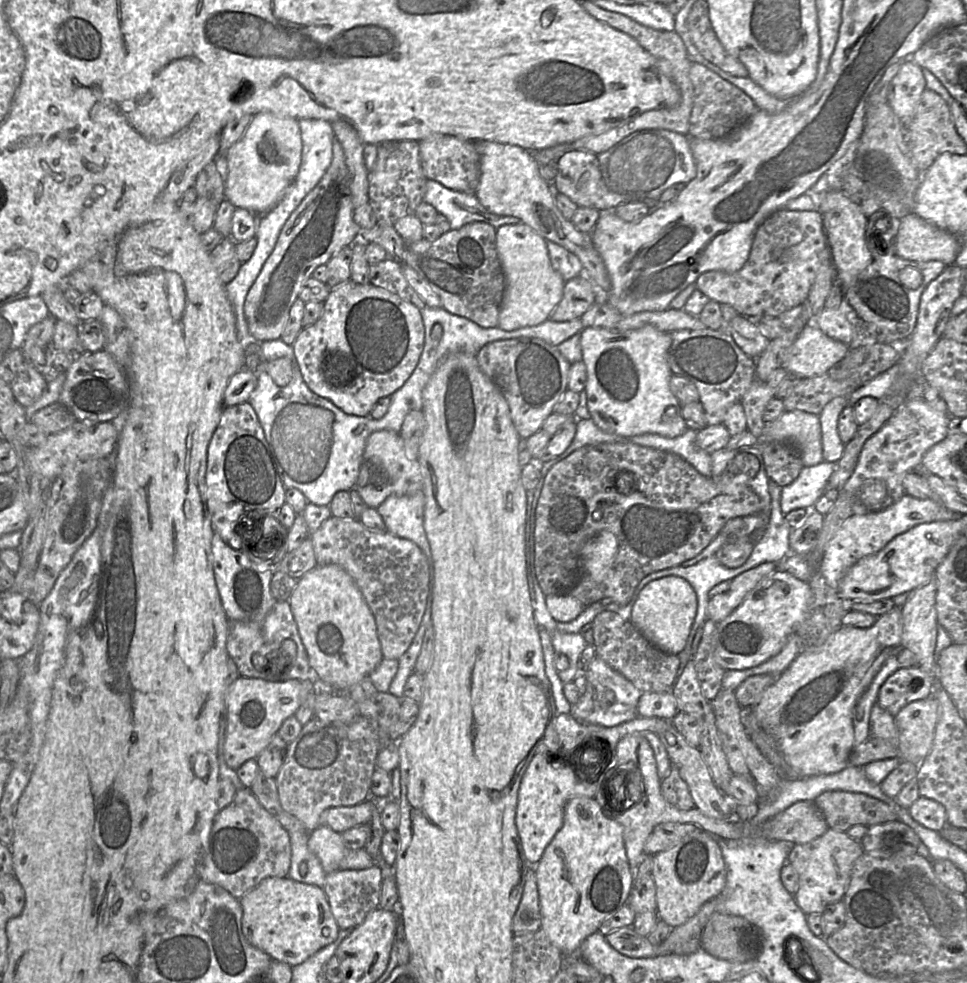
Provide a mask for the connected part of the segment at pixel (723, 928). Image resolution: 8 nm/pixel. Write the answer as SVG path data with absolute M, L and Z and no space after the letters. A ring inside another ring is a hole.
M715 913L705 925L700 943L715 958L743 963L761 954L764 936L757 926L740 916Z

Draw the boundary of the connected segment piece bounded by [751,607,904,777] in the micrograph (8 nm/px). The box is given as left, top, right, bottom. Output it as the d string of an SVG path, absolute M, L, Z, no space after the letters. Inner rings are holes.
M895 607L887 614L877 618L875 624L869 628L861 629L849 625L843 625L839 630L833 633L823 645L816 648L809 649L799 654L797 658L784 670L777 678L776 682L767 688L760 701L751 707L752 713L760 726L765 732L770 734L776 740L780 751L782 752L786 762L803 777L813 777L820 775L830 775L842 771L849 764L849 759L855 748L854 744L854 727L853 727L853 714L855 706L867 690L874 677L877 675L881 667L886 660L891 656L897 657L897 655L904 649L902 645L902 633L903 633L903 618L902 610L900 607Z

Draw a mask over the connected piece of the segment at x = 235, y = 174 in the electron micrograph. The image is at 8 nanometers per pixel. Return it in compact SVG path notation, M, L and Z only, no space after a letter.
M272 112L253 115L244 135L224 153L228 174L224 195L236 208L245 208L261 217L273 210L284 198L298 174L302 139L296 118Z

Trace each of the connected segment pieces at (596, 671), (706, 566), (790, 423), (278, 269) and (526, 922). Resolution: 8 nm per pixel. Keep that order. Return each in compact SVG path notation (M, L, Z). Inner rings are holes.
M595 657L586 671L586 691L571 707L570 714L579 722L603 727L613 727L638 717L637 705L642 696L622 674L613 670L601 658Z
M716 555L710 556L708 558L705 558L701 561L699 561L698 563L692 565L692 566L687 566L687 567L683 567L683 566L676 566L676 567L672 567L672 568L667 568L664 570L660 570L657 572L653 572L649 575L647 575L646 577L644 577L640 583L638 584L634 595L632 597L632 599L630 600L630 602L627 605L619 605L615 602L610 602L607 600L601 600L599 602L606 604L605 606L605 610L610 610L610 611L617 611L618 614L625 620L630 621L630 617L631 617L631 610L632 610L632 606L639 594L639 592L651 581L653 580L657 580L660 578L664 578L666 576L678 576L681 577L683 579L685 579L687 582L690 583L690 585L693 587L694 591L696 592L697 595L697 614L695 617L695 621L693 623L692 629L691 631L697 631L695 640L694 640L694 644L693 644L693 649L692 652L690 652L689 650L683 650L682 652L680 652L677 656L680 659L680 667L679 667L679 671L678 671L678 676L682 673L685 665L689 662L692 661L694 658L694 655L696 653L697 647L699 645L701 636L702 636L702 631L703 631L703 627L705 622L708 620L707 617L707 606L708 606L708 602L710 600L710 596L709 596L709 591L717 584L724 582L724 581L731 581L733 578L735 578L736 576L740 575L744 573L744 569L743 567L739 568L739 569L735 569L735 568L727 568L725 567L716 557Z
M785 410L777 419L765 424L761 441L793 444L806 467L825 461L820 419L816 414Z
M334 137L328 169L282 227L272 253L246 296L244 314L249 333L257 342L281 337L290 309L314 270L325 265L337 251L352 245L360 236L361 228L354 221L354 210L345 155Z
M534 869L526 874L522 897L513 916L512 930L514 935L534 933L541 929L542 918L539 893Z

